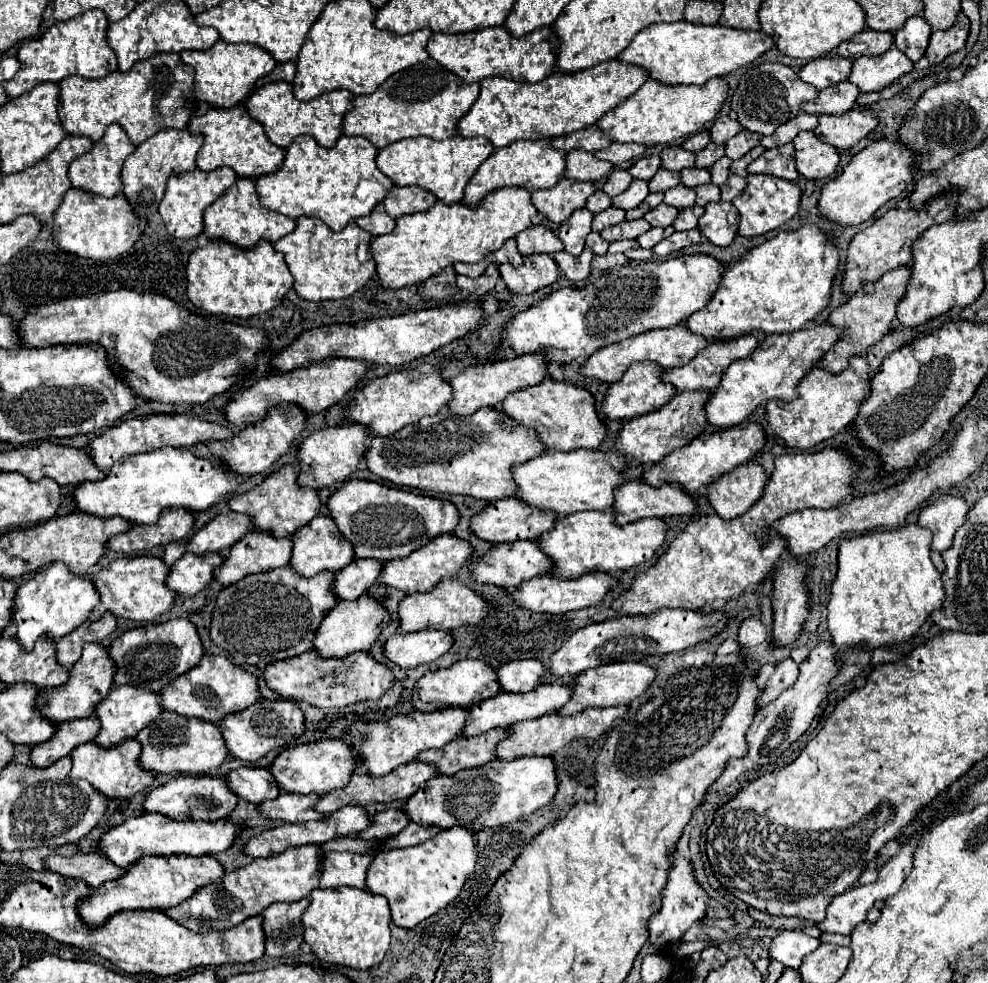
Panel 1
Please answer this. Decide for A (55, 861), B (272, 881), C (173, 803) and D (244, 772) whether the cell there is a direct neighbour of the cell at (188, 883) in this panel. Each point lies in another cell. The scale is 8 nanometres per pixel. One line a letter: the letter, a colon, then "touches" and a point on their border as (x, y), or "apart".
A: touches (109, 880)
B: touches (195, 891)
C: apart
D: apart

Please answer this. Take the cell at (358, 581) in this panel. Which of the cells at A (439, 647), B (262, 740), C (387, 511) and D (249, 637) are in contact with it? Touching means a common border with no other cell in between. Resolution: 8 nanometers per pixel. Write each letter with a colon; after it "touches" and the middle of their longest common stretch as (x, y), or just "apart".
A: apart
B: apart
C: touches (368, 558)
D: touches (331, 590)

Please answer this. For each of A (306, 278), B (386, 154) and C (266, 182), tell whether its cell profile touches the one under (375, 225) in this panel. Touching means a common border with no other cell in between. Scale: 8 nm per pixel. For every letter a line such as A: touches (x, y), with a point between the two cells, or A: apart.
A: touches (363, 229)
B: apart
C: touches (369, 212)

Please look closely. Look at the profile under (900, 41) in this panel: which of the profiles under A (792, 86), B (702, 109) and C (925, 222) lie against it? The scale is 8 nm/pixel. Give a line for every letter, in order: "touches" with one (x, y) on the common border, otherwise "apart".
A: apart
B: apart
C: apart

